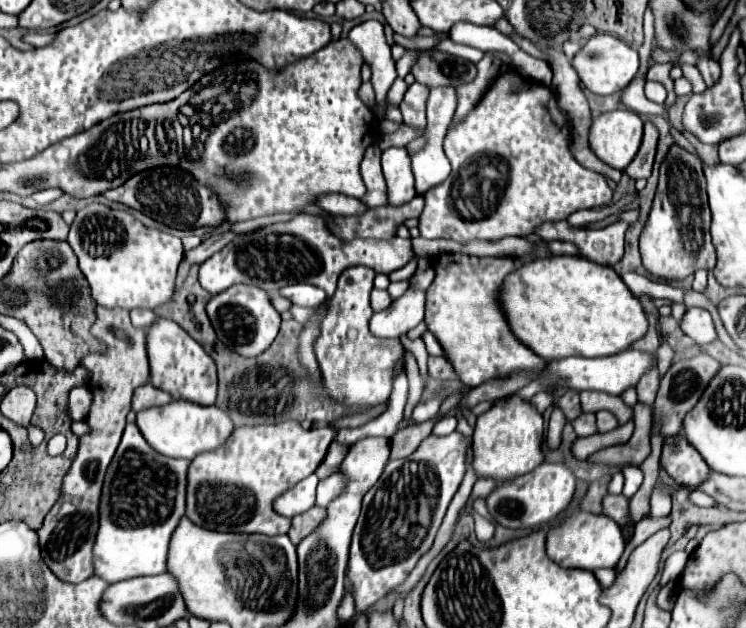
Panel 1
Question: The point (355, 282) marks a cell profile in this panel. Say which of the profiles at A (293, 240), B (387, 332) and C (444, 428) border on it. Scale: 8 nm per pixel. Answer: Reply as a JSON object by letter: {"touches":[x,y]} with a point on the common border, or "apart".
{"A":{"touches":[348,268]},"B":{"touches":[376,336]},"C":"apart"}

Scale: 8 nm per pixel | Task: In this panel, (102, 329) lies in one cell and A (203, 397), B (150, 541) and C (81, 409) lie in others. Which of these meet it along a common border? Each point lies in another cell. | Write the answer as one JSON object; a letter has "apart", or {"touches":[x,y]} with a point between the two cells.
{"A":{"touches":[147,354]},"B":{"touches":[99,499]},"C":{"touches":[88,409]}}

